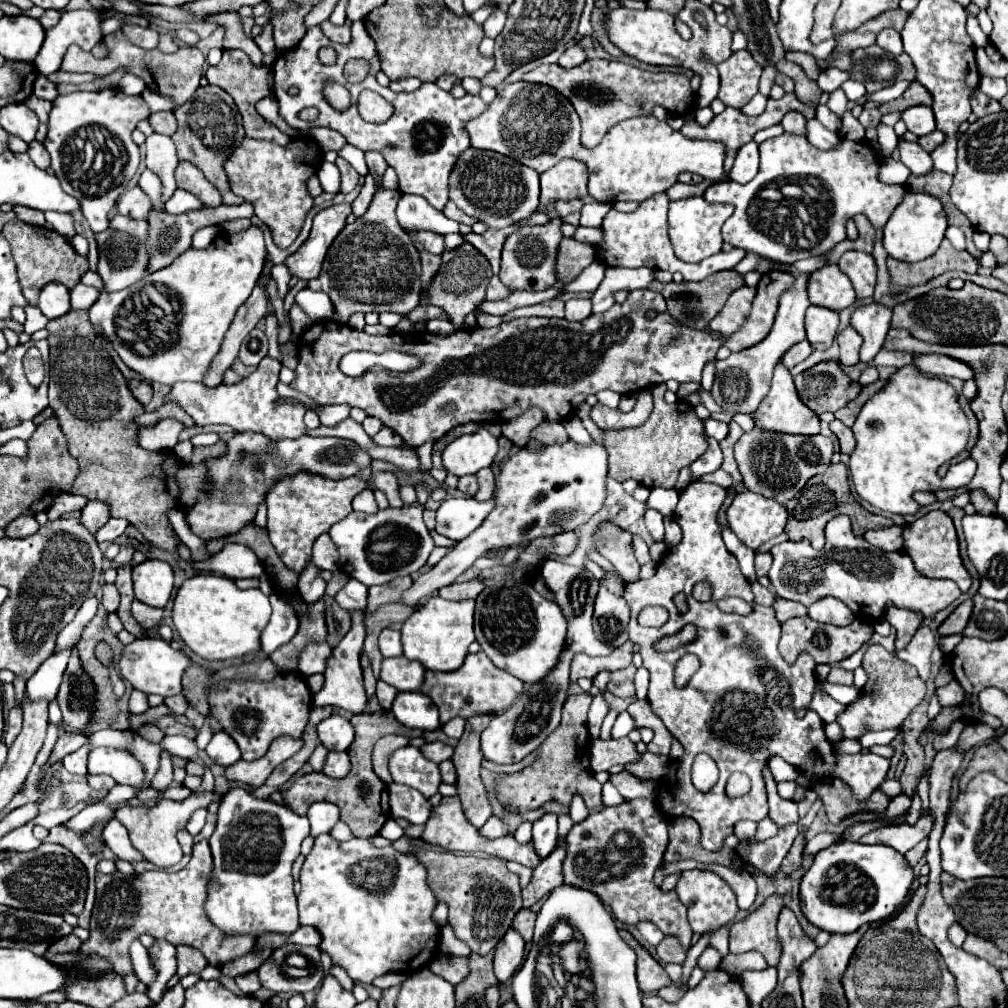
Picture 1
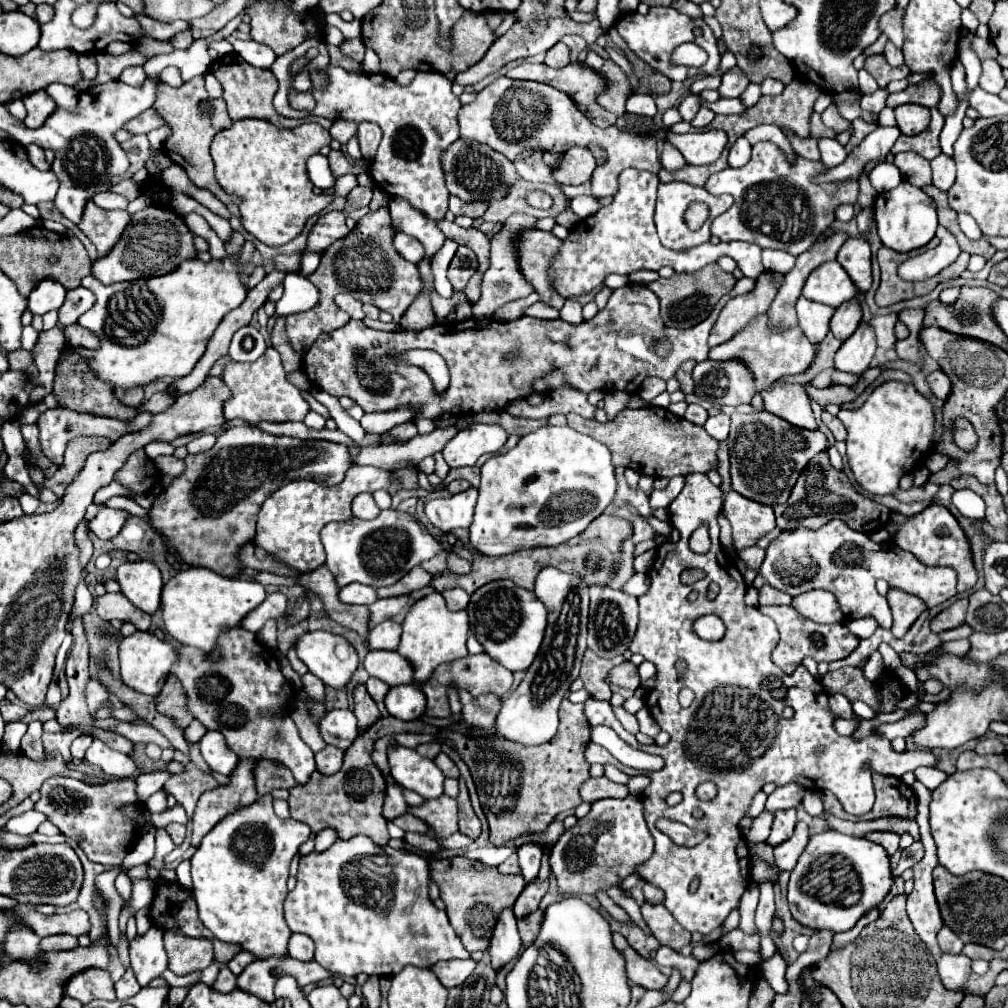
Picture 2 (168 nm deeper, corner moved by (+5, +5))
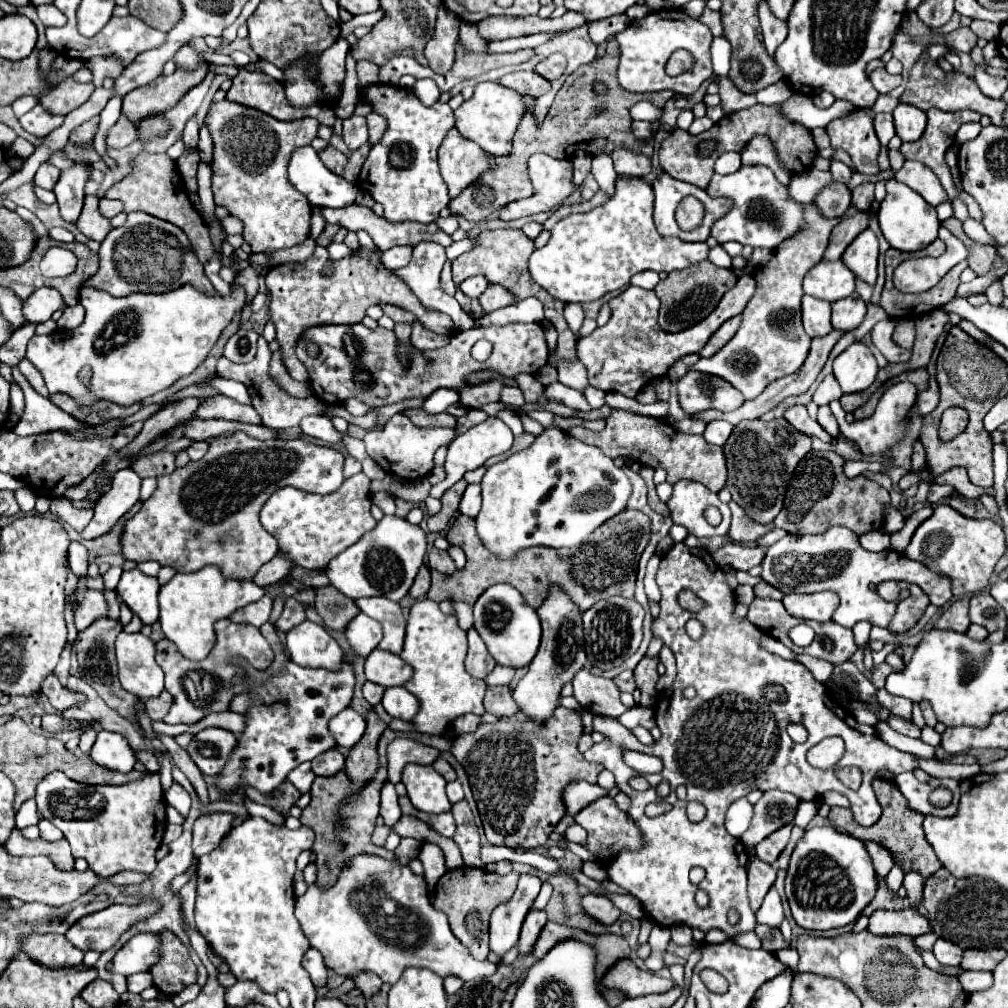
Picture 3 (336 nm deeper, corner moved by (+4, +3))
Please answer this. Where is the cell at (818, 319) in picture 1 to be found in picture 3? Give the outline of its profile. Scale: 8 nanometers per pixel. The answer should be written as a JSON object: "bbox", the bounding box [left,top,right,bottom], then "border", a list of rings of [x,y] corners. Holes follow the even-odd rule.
{"bbox":[801,296,833,338],"border":[[[803,296],[801,316],[803,316],[803,328],[805,328],[809,338],[827,336],[833,330],[831,304],[829,302],[821,302],[813,296]]]}

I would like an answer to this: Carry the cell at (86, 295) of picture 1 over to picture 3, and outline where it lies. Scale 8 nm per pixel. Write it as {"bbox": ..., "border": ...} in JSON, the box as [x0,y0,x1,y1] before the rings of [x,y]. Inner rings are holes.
{"bbox":[57,304,85,328],"border":[[[81,304],[75,306],[67,306],[63,310],[63,316],[57,320],[59,328],[77,328],[85,318],[85,308]]]}

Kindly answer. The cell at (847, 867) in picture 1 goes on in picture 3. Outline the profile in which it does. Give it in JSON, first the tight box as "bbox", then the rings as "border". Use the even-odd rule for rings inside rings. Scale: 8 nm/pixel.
{"bbox":[785,826,877,930],"border":[[[833,826],[825,828],[811,828],[805,832],[805,836],[795,846],[795,852],[791,856],[791,864],[787,870],[785,880],[785,894],[789,898],[791,914],[795,922],[805,930],[831,930],[841,928],[847,924],[853,924],[863,908],[875,898],[877,892],[877,872],[871,864],[871,856],[865,848],[865,844],[859,838],[853,838],[851,834],[837,832]]]}

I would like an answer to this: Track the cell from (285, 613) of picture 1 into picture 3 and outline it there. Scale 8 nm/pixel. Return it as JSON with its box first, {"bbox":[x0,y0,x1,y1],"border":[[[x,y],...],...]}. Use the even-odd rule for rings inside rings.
{"bbox":[229,596,273,626],"border":[[[263,596],[263,600],[255,602],[255,604],[249,604],[247,608],[235,612],[229,620],[231,622],[237,622],[237,624],[251,624],[251,626],[261,626],[269,620],[269,614],[271,614],[271,608],[273,608],[273,600],[269,596]]]}

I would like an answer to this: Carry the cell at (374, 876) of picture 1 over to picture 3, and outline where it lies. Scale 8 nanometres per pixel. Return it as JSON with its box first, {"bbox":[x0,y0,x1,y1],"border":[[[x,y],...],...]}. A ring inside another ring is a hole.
{"bbox":[295,854,497,984],"border":[[[375,854],[353,856],[341,868],[337,882],[329,888],[309,884],[307,892],[295,900],[295,918],[299,920],[303,934],[309,938],[309,944],[323,954],[325,966],[345,978],[353,978],[361,972],[375,972],[383,982],[395,984],[403,970],[413,966],[427,968],[441,978],[455,974],[463,980],[473,980],[479,976],[491,976],[497,970],[497,964],[489,960],[475,960],[469,950],[455,938],[447,916],[431,906],[427,882],[423,876],[413,874],[409,866],[403,866],[397,860],[385,860]]]}

